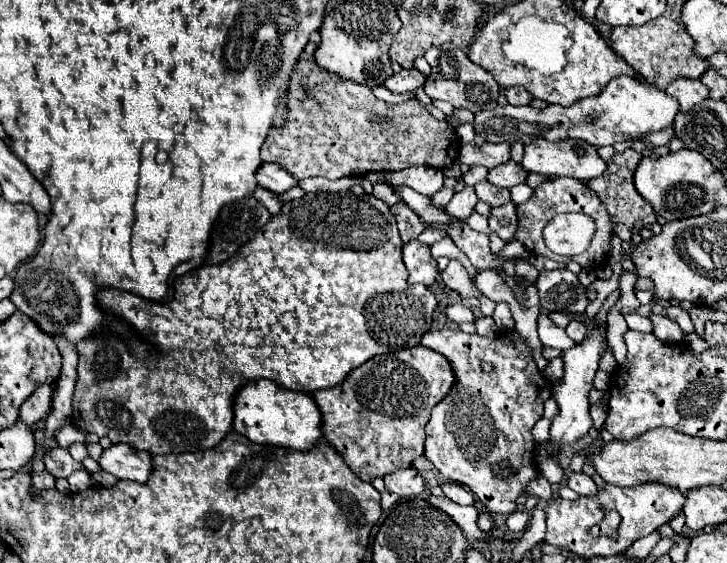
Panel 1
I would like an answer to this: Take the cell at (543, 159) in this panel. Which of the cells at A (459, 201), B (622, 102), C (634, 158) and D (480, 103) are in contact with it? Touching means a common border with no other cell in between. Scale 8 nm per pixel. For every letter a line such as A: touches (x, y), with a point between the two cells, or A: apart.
A: apart
B: touches (563, 139)
C: touches (599, 175)
D: apart

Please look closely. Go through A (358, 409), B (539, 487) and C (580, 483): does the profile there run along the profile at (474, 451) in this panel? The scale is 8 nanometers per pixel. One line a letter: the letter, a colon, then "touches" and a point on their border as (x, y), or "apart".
A: touches (444, 396)
B: touches (530, 480)
C: apart

